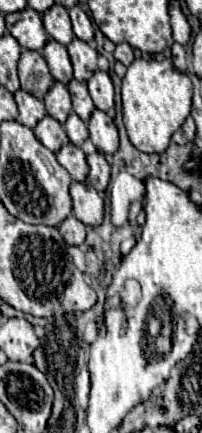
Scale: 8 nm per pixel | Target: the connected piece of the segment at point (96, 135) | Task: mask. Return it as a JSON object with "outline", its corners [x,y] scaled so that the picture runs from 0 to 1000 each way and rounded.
{"outline":[[[465,256],[455,275],[436,284],[446,321],[485,353],[564,358],[584,344],[584,298],[564,279],[515,256]]]}

